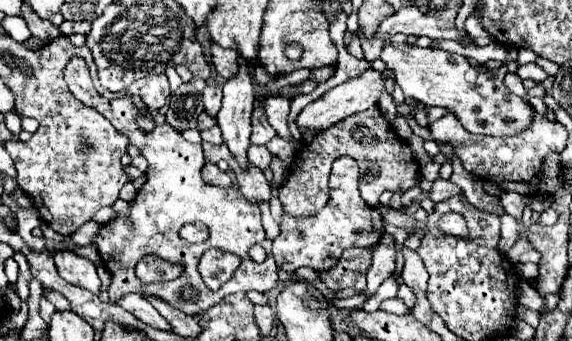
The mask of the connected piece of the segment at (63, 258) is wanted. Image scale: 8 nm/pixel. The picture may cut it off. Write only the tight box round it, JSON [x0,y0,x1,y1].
[55,250,101,294]

